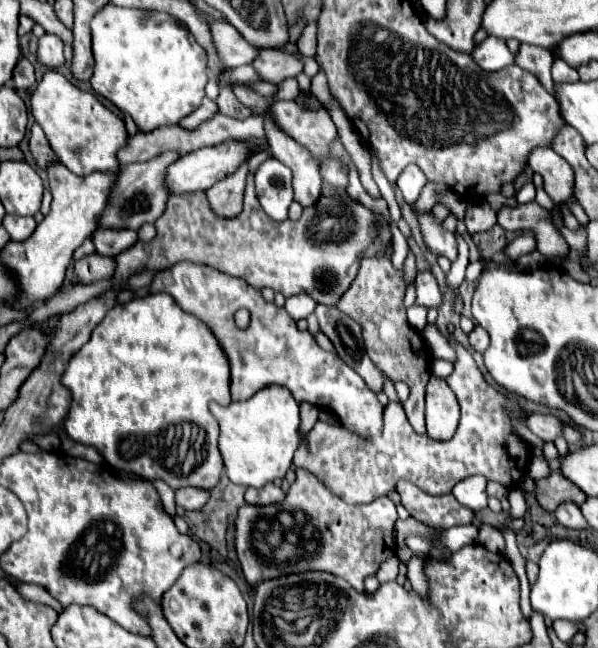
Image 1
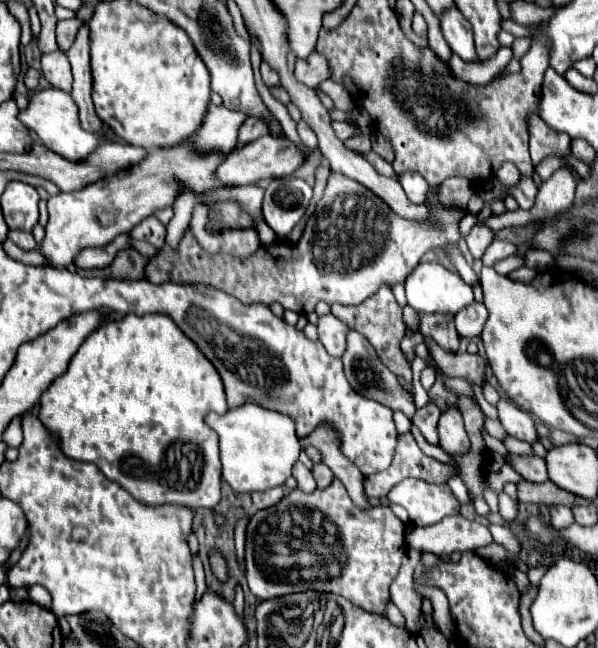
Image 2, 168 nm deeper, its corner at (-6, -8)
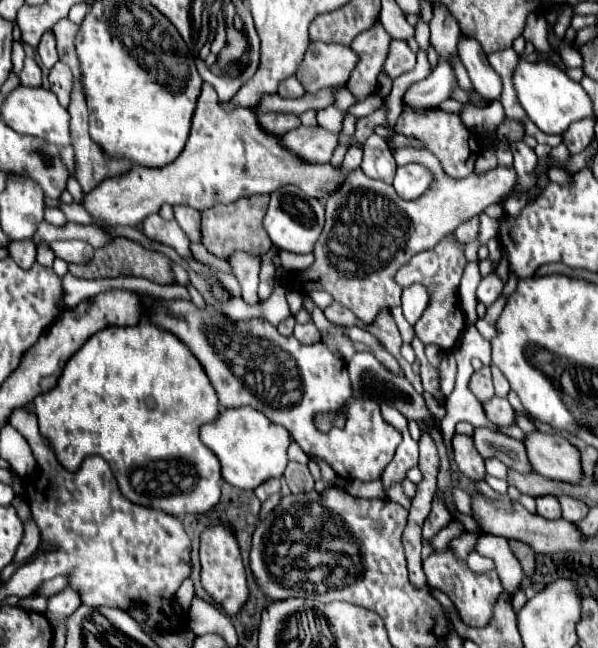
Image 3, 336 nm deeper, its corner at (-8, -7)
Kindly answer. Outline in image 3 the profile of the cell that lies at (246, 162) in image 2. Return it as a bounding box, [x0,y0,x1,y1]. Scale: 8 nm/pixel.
[281,127,339,163]

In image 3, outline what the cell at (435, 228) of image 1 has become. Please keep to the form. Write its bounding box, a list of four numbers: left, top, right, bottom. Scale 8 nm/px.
[477,275,503,307]

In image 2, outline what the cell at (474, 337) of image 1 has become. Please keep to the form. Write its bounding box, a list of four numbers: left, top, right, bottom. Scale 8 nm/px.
[424,337,485,386]

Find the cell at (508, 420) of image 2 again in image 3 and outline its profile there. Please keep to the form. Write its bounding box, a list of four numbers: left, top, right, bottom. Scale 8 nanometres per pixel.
[483,397,515,425]

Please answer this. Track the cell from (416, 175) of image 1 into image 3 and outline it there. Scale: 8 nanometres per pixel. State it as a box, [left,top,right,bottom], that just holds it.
[393,163,433,199]

